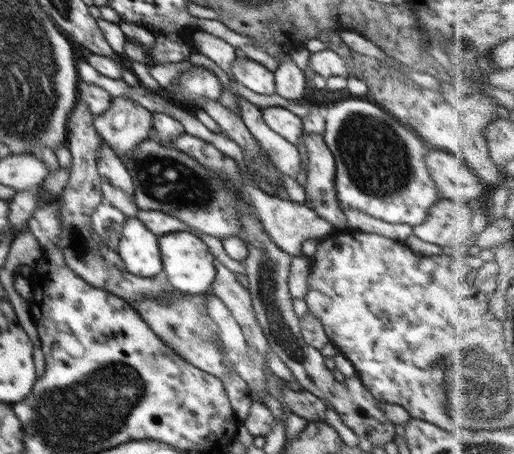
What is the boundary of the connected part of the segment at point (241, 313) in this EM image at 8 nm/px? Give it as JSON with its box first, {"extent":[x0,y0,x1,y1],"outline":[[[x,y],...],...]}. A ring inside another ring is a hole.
{"extent":[211,258,272,361],"outline":[[[216,258],[214,265],[216,278],[211,286],[211,293],[217,296],[229,309],[232,318],[246,337],[247,346],[258,350],[258,354],[268,361],[272,347],[256,322],[249,291],[237,281],[236,274],[228,270]]]}

